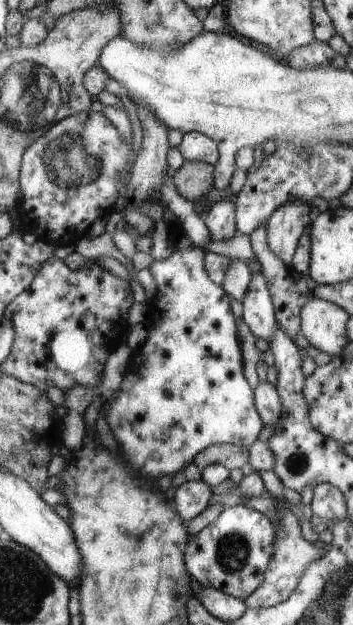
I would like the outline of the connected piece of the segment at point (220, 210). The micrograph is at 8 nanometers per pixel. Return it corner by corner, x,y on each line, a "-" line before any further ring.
217,201
201,217
209,230
210,240
222,241
234,236
234,208
230,202

